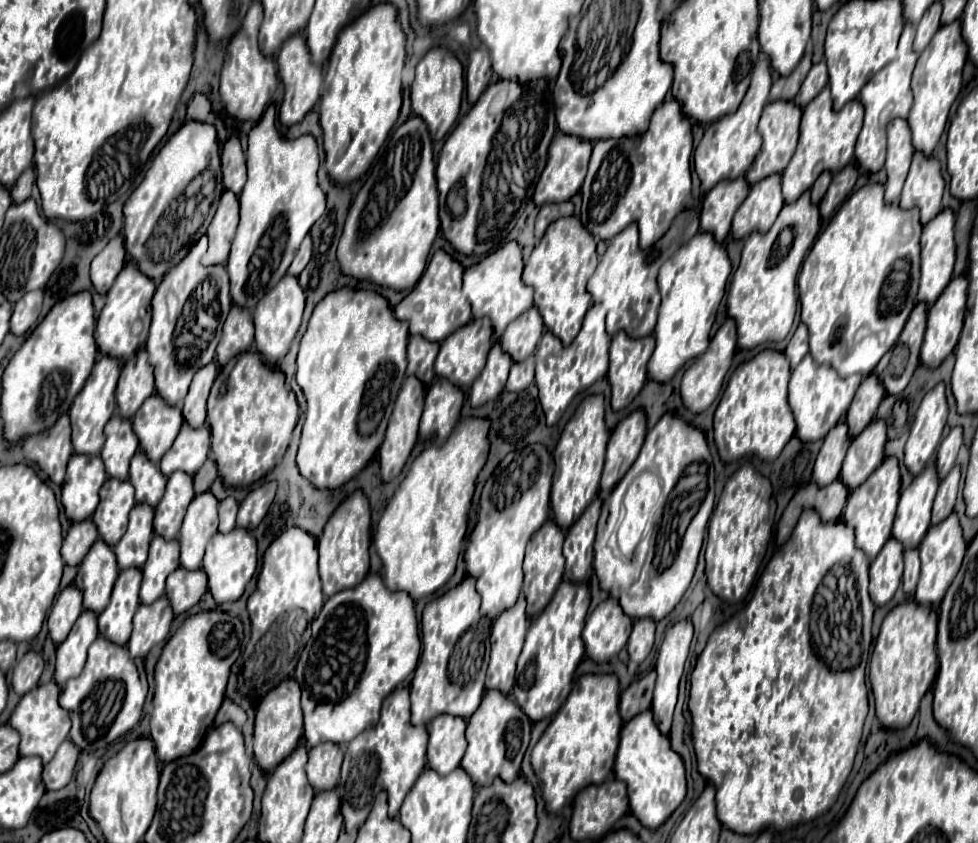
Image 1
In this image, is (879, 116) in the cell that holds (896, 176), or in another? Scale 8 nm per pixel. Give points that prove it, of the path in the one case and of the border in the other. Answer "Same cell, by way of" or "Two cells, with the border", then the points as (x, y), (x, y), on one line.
Two cells, with the border (884, 168), (884, 159), (886, 158), (885, 128), (893, 118), (899, 117), (906, 119)

